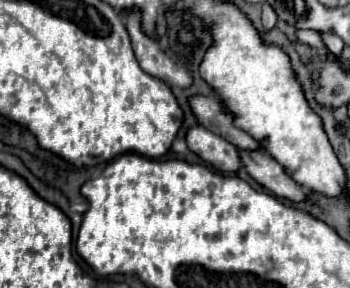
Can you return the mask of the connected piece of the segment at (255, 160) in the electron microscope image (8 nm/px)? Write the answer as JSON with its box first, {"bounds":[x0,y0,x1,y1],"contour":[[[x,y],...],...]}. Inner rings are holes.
{"bounds":[240,150,308,204],"contour":[[[264,150],[256,152],[240,152],[242,162],[246,166],[246,172],[264,188],[268,188],[278,198],[286,198],[294,204],[308,200],[308,194],[302,190],[302,186],[278,164],[270,154]]]}

